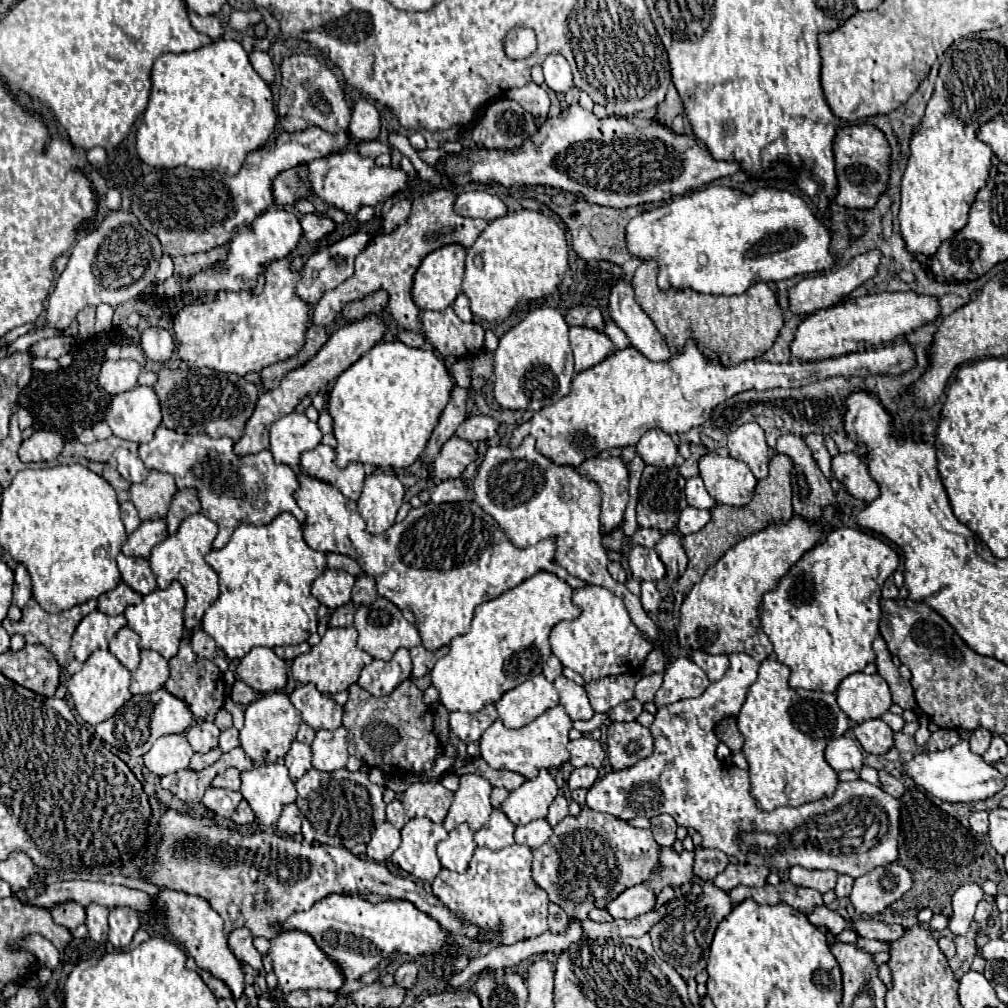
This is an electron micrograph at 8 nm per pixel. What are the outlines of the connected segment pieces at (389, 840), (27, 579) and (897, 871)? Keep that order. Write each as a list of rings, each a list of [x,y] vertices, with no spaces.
[[[383,822],[371,836],[371,842],[367,844],[367,858],[375,862],[383,862],[397,850],[399,844],[401,844],[399,830],[393,824]]]
[[[17,562],[15,568],[15,586],[13,586],[13,604],[23,608],[31,598],[31,576],[23,564]]]
[[[891,862],[871,870],[867,876],[859,876],[849,898],[857,914],[875,916],[899,900],[911,886],[911,872],[897,862]]]

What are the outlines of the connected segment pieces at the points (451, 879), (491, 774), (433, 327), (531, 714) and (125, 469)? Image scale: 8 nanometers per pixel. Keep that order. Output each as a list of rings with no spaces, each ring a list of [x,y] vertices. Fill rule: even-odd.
[[[513,844],[501,850],[477,848],[469,868],[463,874],[443,868],[435,882],[433,894],[451,910],[451,914],[463,924],[475,924],[477,928],[499,928],[499,940],[479,940],[495,944],[515,944],[539,936],[547,930],[547,892],[531,878],[531,848]]]
[[[481,760],[481,776],[487,778],[493,786],[503,786],[509,792],[515,790],[515,788],[519,788],[525,782],[525,778],[521,774],[515,774],[511,770],[495,770],[485,760]]]
[[[451,306],[441,312],[421,310],[419,322],[425,340],[445,360],[475,356],[483,348],[483,334],[485,334],[483,326],[477,322],[471,324],[461,322]]]
[[[543,674],[507,690],[497,700],[497,712],[507,728],[523,728],[539,714],[559,704],[557,690]]]
[[[117,448],[113,454],[115,462],[117,462],[117,472],[129,482],[129,484],[137,484],[143,482],[149,474],[149,470],[143,466],[143,462],[139,460],[139,456],[131,454],[127,448]]]

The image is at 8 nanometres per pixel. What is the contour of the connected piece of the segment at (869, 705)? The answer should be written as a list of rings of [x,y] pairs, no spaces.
[[[855,672],[839,684],[835,696],[839,708],[853,722],[879,718],[891,706],[889,686],[879,674],[869,676],[863,672]]]

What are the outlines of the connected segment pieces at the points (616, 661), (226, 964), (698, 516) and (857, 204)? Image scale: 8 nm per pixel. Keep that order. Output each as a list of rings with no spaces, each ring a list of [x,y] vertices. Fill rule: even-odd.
[[[587,584],[575,590],[573,604],[583,608],[581,616],[571,622],[559,622],[549,636],[551,650],[563,666],[579,672],[585,682],[611,674],[637,672],[643,666],[647,652],[651,652],[651,640],[643,640],[643,634],[631,622],[631,616],[619,596],[607,588]]]
[[[163,890],[161,894],[155,896],[155,904],[163,912],[163,922],[161,920],[155,922],[157,930],[159,932],[167,930],[179,944],[185,946],[185,950],[189,952],[189,956],[195,958],[199,968],[209,970],[211,974],[221,978],[231,988],[233,996],[239,998],[245,988],[243,970],[227,944],[227,936],[223,934],[223,920],[211,908],[211,904],[207,904],[207,900],[203,900],[201,896],[193,896],[193,894],[177,892],[177,890]]]
[[[687,506],[687,508],[681,512],[681,516],[679,516],[677,530],[679,530],[679,534],[687,536],[687,534],[691,534],[691,532],[701,530],[701,528],[709,522],[709,518],[711,518],[711,512],[709,512],[709,510],[699,510],[699,508],[689,508],[689,506]]]
[[[871,124],[843,126],[833,140],[833,154],[837,172],[837,194],[833,200],[845,208],[873,208],[889,180],[889,144],[885,134]]]

